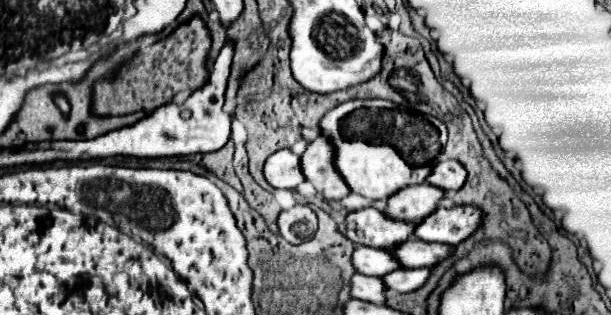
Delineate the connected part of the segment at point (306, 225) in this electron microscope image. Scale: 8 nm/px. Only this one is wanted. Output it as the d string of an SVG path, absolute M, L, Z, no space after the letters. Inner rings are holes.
M294 205L282 211L278 217L280 235L290 243L300 243L302 239L312 237L316 233L316 227L316 213L308 205Z

